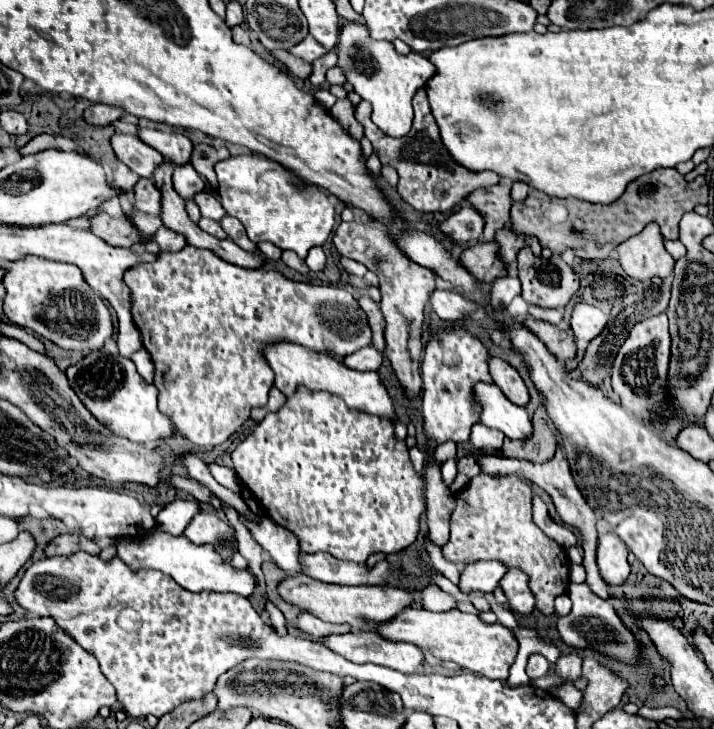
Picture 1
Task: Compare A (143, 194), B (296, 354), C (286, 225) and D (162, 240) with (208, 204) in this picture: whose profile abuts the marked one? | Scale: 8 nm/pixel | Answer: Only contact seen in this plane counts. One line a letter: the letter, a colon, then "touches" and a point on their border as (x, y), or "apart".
A: apart
B: apart
C: touches (222, 205)
D: apart

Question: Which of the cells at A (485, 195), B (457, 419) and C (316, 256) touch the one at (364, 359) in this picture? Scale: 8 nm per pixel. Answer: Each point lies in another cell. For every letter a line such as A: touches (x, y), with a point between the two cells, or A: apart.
A: apart
B: apart
C: apart

